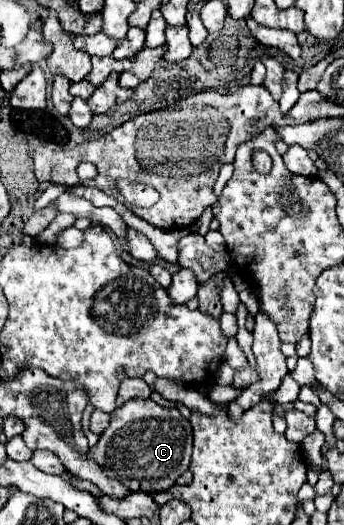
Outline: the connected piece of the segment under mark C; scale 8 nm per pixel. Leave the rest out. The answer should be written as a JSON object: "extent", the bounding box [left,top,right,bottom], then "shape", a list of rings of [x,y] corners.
{"extent":[89,399,191,491],"shape":[[[131,399],[111,413],[111,423],[97,445],[89,449],[89,459],[97,459],[105,467],[105,475],[121,479],[129,491],[167,491],[189,467],[191,423],[177,409],[167,409],[147,399]]]}

